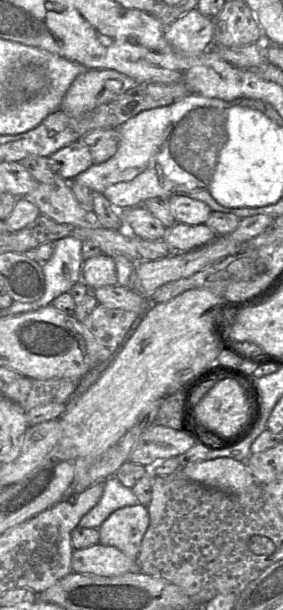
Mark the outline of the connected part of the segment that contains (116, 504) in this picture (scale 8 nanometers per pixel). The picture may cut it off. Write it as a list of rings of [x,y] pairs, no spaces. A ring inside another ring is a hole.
[[[115,476],[110,477],[103,484],[99,502],[81,518],[78,526],[99,529],[114,511],[138,503],[131,489],[125,487]]]

